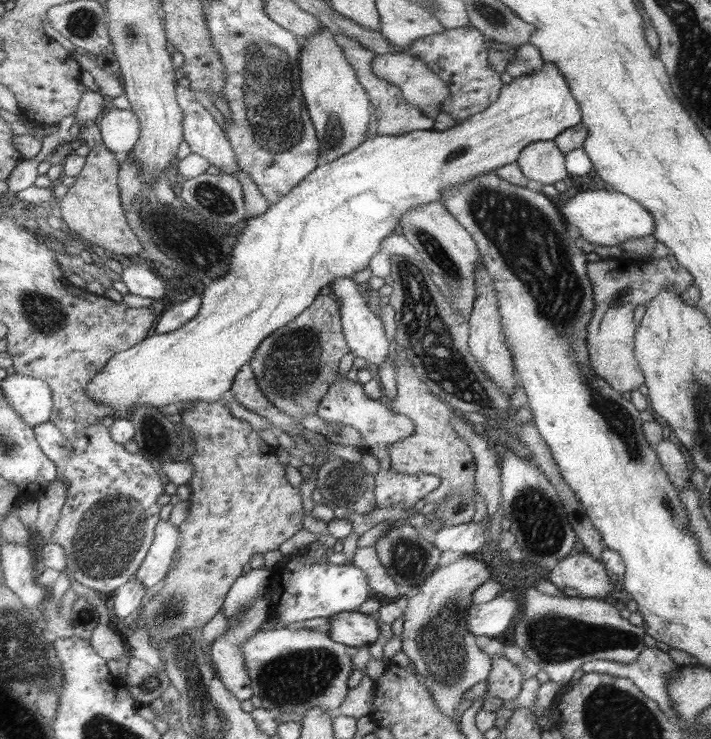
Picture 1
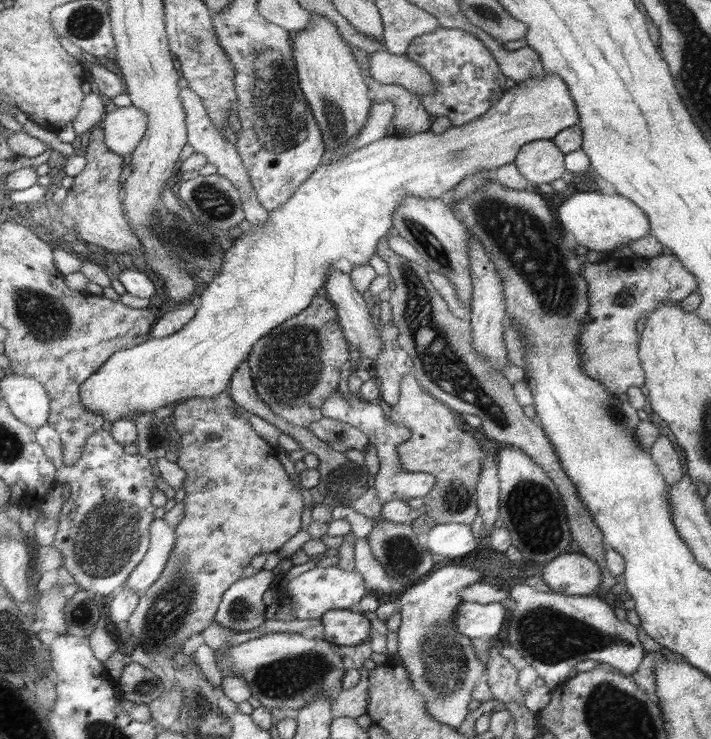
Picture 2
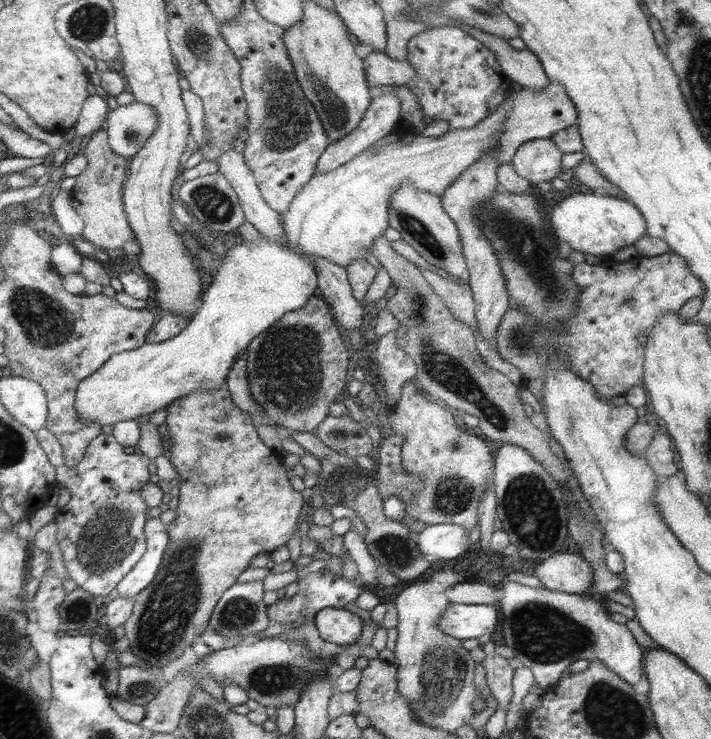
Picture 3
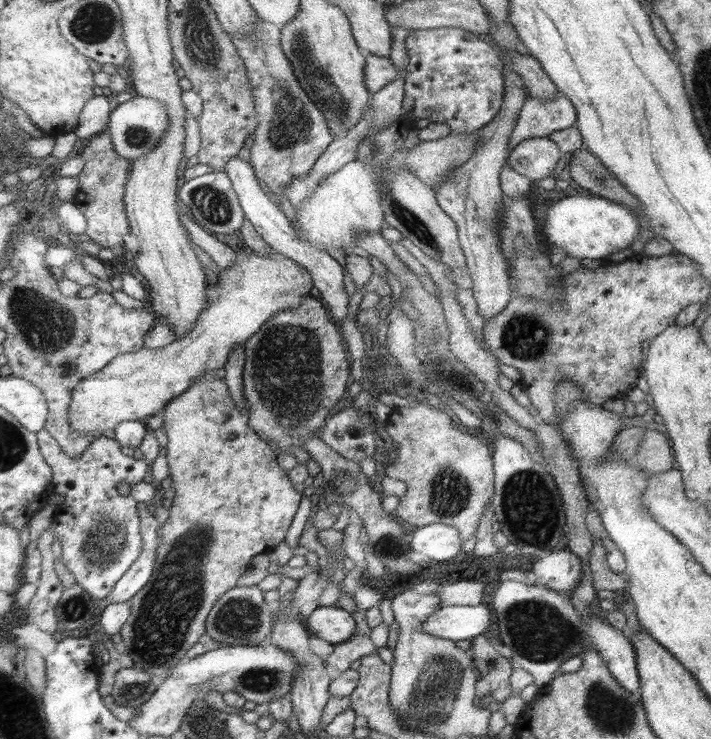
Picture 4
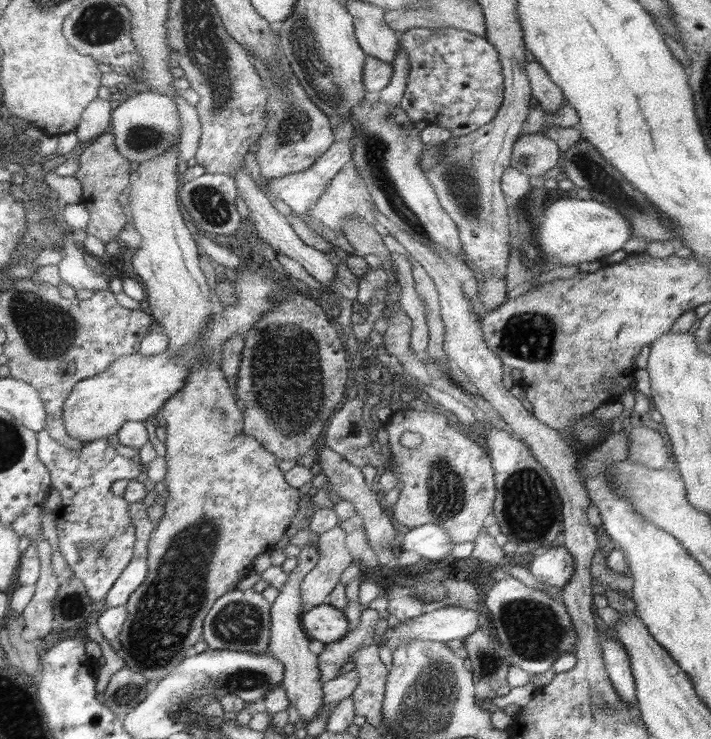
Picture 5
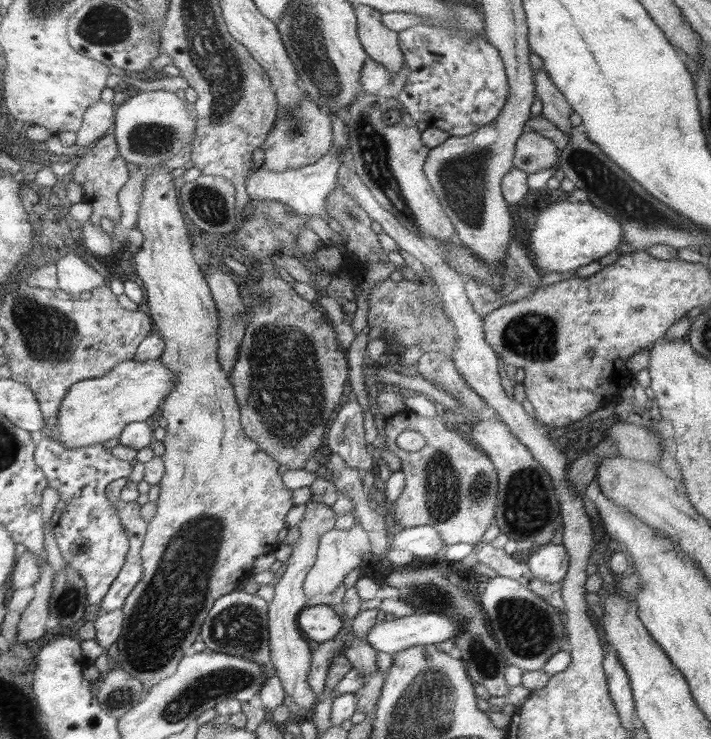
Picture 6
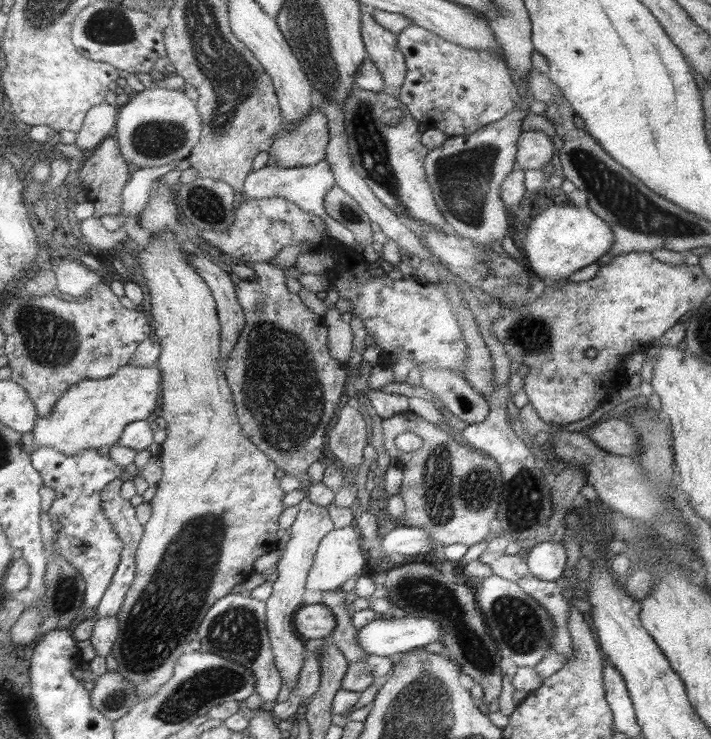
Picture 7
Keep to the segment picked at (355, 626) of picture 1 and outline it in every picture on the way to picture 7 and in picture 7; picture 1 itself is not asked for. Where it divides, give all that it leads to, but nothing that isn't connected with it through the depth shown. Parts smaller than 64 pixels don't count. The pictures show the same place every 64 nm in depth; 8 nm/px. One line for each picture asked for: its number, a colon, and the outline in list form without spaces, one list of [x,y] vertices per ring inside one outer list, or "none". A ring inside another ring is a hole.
2: [[[333,610],[323,616],[325,634],[323,638],[335,646],[359,646],[363,642],[373,642],[375,632],[371,632],[371,620],[361,610]]]
3: [[[325,608],[317,614],[315,624],[321,638],[335,646],[353,646],[361,640],[363,618],[341,608]]]
4: [[[323,606],[309,618],[309,630],[331,646],[345,644],[357,636],[357,620],[351,612],[335,606]]]
5: [[[329,602],[319,608],[313,608],[309,614],[305,614],[303,624],[313,640],[323,642],[327,646],[331,642],[343,640],[349,634],[347,632],[349,630],[347,616],[343,614],[343,610],[331,606]]]
6: [[[323,604],[323,606],[313,606],[307,608],[301,614],[299,626],[303,628],[305,636],[317,644],[335,640],[339,632],[343,632],[345,620],[341,620],[341,610],[333,608],[331,604]]]
7: [[[313,604],[313,606],[299,608],[297,618],[295,618],[295,626],[307,642],[309,640],[323,640],[325,642],[337,630],[339,620],[327,604]]]

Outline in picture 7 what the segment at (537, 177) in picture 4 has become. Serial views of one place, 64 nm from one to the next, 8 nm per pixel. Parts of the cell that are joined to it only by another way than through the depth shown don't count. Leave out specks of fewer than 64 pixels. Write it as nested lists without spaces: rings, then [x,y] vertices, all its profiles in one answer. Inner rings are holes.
[[[521,132],[517,140],[517,166],[523,172],[543,170],[547,164],[557,160],[557,150],[549,136],[543,132]]]

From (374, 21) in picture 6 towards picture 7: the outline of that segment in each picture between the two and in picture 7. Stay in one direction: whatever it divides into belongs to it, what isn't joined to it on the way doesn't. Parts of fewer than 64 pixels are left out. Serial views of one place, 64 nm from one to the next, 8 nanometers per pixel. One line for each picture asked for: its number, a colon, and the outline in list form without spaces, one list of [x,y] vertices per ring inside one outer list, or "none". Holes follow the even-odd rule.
7: [[[363,8],[361,14],[361,36],[365,40],[365,48],[369,50],[369,58],[385,76],[387,92],[399,94],[407,80],[407,58],[401,52],[399,36],[391,30],[387,32],[381,24],[377,24],[371,8]]]

